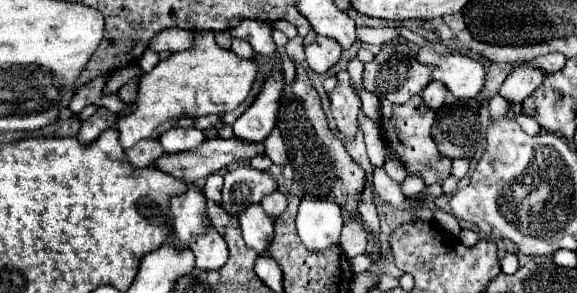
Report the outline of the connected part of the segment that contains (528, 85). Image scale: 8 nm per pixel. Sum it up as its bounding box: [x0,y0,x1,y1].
[500,68,544,102]

